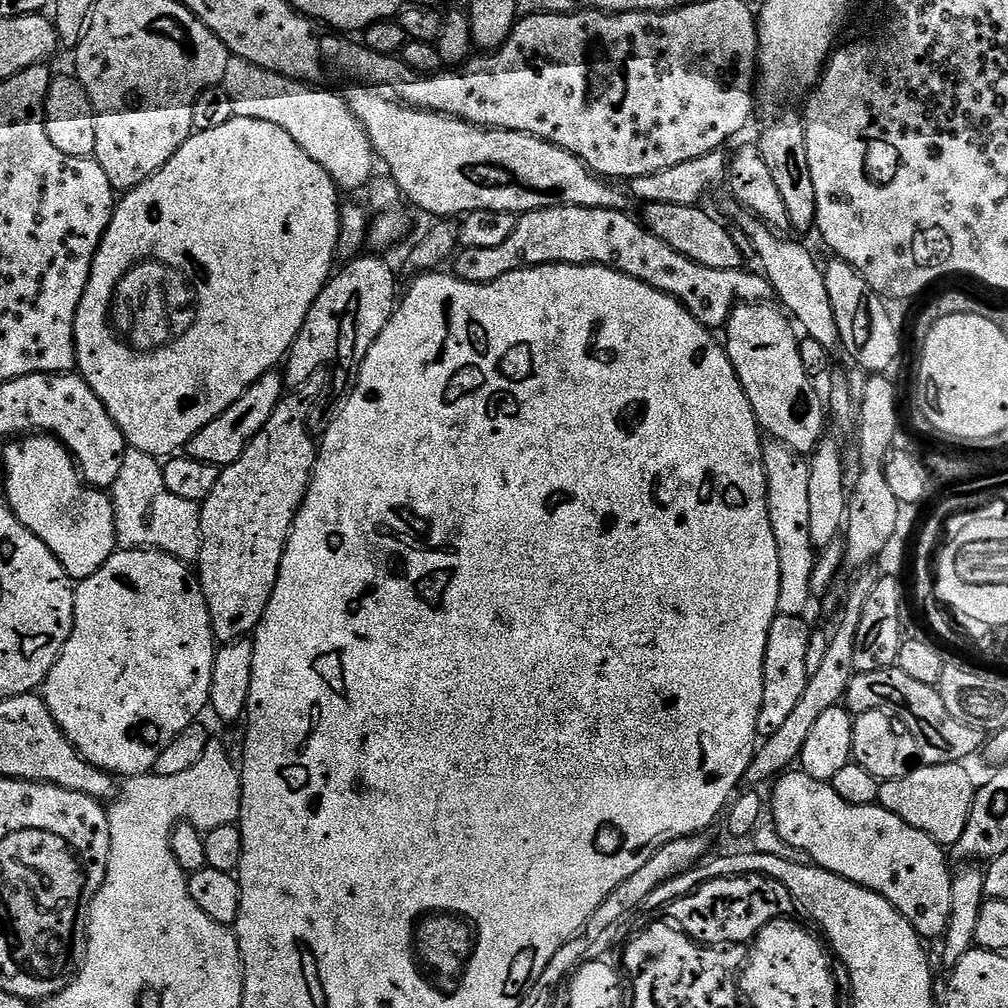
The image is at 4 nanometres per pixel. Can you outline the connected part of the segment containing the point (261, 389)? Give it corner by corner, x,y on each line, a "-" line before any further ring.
276,370
267,372
265,376
258,378
258,382
251,384
246,390
246,394
242,394
242,398
238,398
238,402
234,402
222,414
218,414
218,418
214,418
214,422
202,426
202,430
198,430
198,434
194,434
194,438
190,438
186,455
191,460
214,464
221,470
227,468
229,464
242,458
242,454
248,449
250,442
262,430
262,426
266,426
266,422
270,422
274,410
285,395
286,385
283,375

